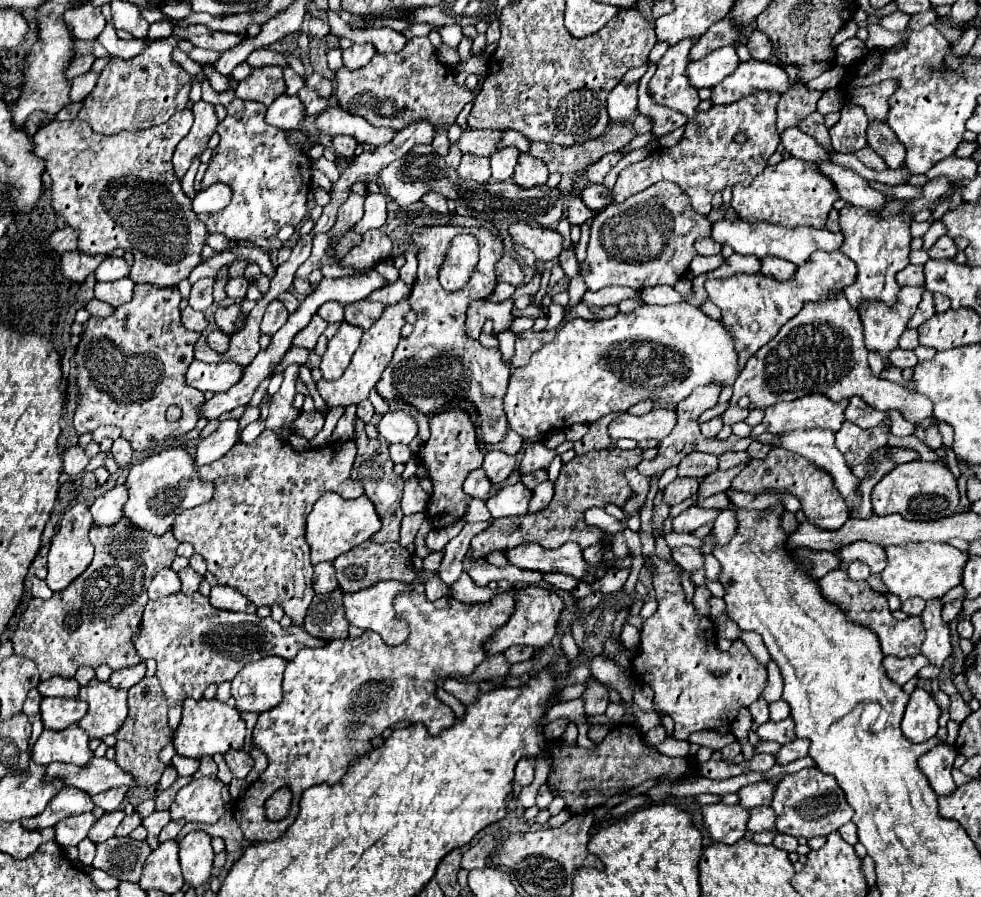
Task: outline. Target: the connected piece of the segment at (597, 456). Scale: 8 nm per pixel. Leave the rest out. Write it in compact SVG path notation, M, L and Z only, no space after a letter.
M608 448L576 456L574 460L562 466L558 480L554 482L554 496L544 510L536 514L494 520L484 532L472 538L472 550L474 550L472 558L482 560L492 550L508 550L526 542L536 542L542 548L550 550L562 546L564 542L576 542L582 550L590 546L608 546L608 542L604 540L604 530L584 524L584 512L592 506L606 508L606 504L616 504L618 508L624 508L624 504L634 494L624 476L624 470L636 468L640 462L642 462L642 448L634 450Z

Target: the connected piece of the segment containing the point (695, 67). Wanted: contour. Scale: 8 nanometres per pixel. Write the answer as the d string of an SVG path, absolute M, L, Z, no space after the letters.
M724 46L710 52L710 56L702 60L690 62L686 68L686 76L688 82L700 90L718 84L728 74L732 74L734 68L738 68L738 56L734 52L734 46Z

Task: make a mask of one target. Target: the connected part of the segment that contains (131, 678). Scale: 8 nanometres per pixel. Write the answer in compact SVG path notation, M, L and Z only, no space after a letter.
M138 664L138 666L132 666L132 668L124 668L124 670L118 670L112 674L110 678L110 684L114 688L122 688L122 690L128 690L132 688L134 684L138 684L146 674L146 664Z

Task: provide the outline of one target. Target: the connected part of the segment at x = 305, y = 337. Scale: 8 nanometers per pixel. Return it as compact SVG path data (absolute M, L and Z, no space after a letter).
M314 316L314 318L310 320L310 324L308 324L302 332L298 332L298 334L294 336L294 344L300 346L300 348L306 348L306 350L312 350L314 344L316 344L316 340L320 338L320 334L322 334L324 330L326 330L326 322L324 322L320 316Z

